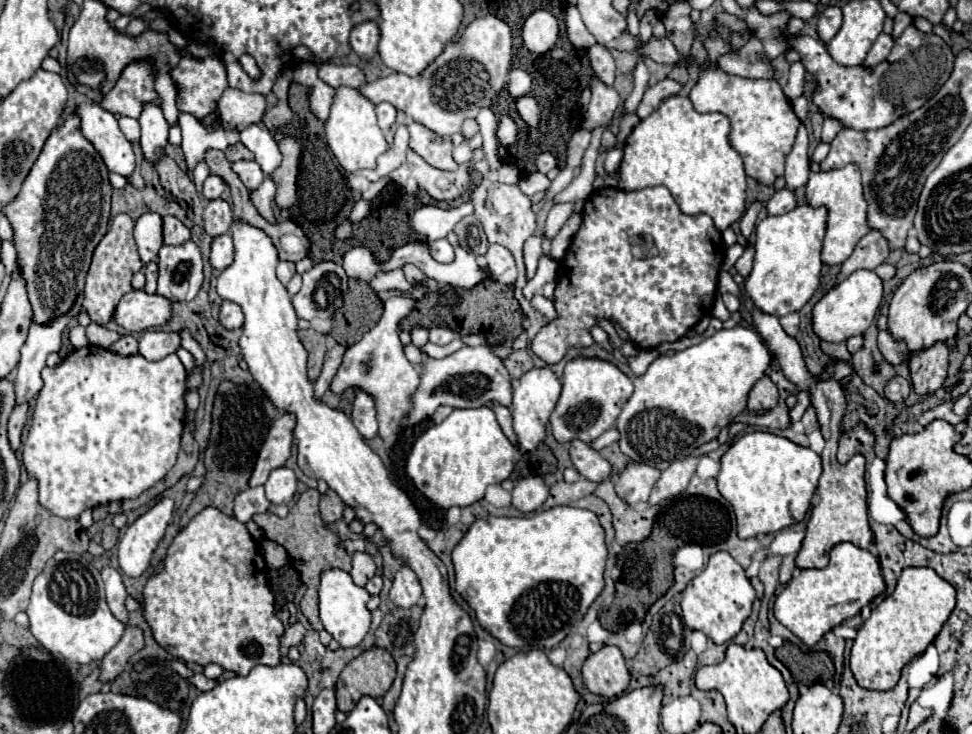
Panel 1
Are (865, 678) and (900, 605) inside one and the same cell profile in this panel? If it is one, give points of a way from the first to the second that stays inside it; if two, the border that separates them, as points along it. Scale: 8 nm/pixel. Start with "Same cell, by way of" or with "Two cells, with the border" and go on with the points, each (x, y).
Same cell, by way of (880, 646), (898, 605)

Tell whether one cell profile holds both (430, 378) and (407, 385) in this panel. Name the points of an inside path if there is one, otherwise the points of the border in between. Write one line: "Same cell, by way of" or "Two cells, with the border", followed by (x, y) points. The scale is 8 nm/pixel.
Two cells, with the border (404, 428), (402, 422), (407, 417), (410, 417), (411, 411), (413, 411), (413, 397), (420, 385), (420, 373), (417, 367)

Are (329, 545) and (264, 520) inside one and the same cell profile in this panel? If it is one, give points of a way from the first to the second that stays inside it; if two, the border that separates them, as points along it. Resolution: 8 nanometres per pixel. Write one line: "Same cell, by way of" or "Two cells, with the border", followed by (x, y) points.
Same cell, by way of (304, 543)

